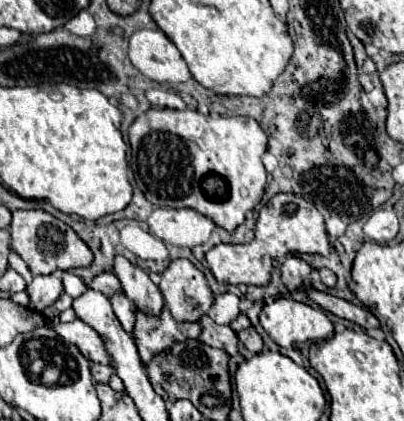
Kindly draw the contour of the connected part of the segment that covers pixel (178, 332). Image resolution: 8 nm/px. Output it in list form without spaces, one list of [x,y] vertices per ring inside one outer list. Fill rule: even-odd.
[[[162,309],[160,315],[144,315],[136,311],[134,341],[140,353],[142,363],[146,365],[156,353],[172,347],[174,343],[196,339],[200,335],[200,323],[176,323],[168,309]]]

